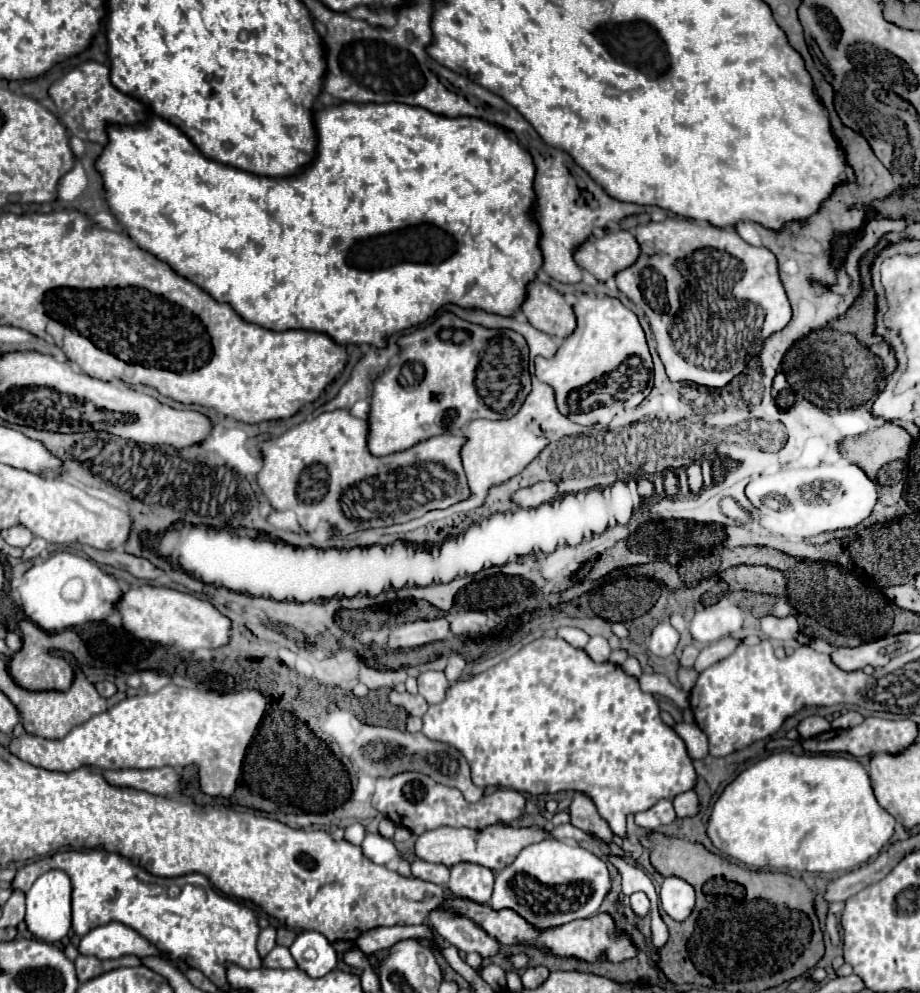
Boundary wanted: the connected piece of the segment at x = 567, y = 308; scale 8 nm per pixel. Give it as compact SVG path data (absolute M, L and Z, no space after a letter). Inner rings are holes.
M532 281L528 285L528 297L522 305L522 313L536 329L556 339L566 339L576 329L574 307L566 303L562 293L540 281ZM544 301L550 303L544 307Z

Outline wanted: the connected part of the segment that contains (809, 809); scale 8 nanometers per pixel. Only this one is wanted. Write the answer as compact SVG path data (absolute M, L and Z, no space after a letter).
M782 751L746 767L724 787L712 807L706 835L716 849L750 867L836 873L850 871L878 855L894 835L894 825L896 819L878 805L870 787L868 771L856 759L832 753L794 755L790 751Z

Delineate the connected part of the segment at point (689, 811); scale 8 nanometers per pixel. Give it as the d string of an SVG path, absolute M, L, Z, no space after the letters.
M690 789L690 791L680 793L678 797L674 797L674 809L676 809L678 819L694 815L698 811L698 797L696 797L696 793Z

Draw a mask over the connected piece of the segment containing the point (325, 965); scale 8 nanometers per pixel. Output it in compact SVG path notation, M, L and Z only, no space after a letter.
M316 931L298 933L296 941L290 947L290 953L296 959L298 967L304 969L310 977L324 977L336 967L338 961L330 941L326 941L326 937Z

